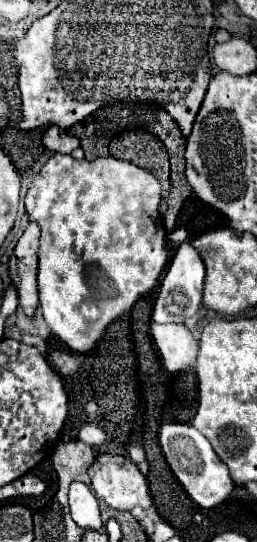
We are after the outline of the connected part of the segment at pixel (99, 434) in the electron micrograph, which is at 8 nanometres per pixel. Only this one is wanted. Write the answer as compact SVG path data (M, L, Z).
M85 424L85 426L81 426L79 438L81 438L85 444L89 444L89 446L101 446L101 444L107 442L107 434L105 434L99 426L95 426L95 424Z

